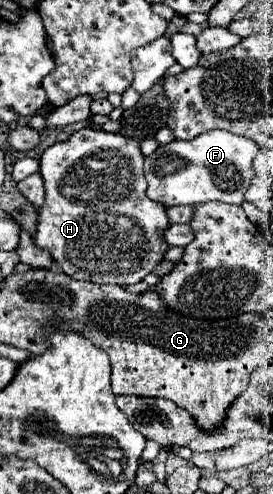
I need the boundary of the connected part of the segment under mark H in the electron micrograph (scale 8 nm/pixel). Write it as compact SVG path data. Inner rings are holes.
M84 128L76 134L72 134L66 142L58 142L50 148L46 148L46 152L40 158L40 174L44 178L44 186L46 186L46 202L42 204L42 208L38 210L38 232L36 232L36 244L44 250L50 252L50 256L54 258L54 262L62 268L64 274L68 274L74 280L88 280L88 282L96 282L96 284L118 284L118 286L128 286L128 284L136 284L140 282L146 274L150 274L154 270L154 266L162 260L168 244L164 240L164 248L162 248L162 234L164 230L170 226L168 218L166 218L166 208L158 202L152 202L146 196L146 180L144 180L144 172L142 172L142 164L144 164L144 156L138 148L138 142L134 138L124 138L120 134L110 134L110 132L102 132L102 130L94 130L94 128ZM104 200L108 202L108 210L100 212L100 204Z

